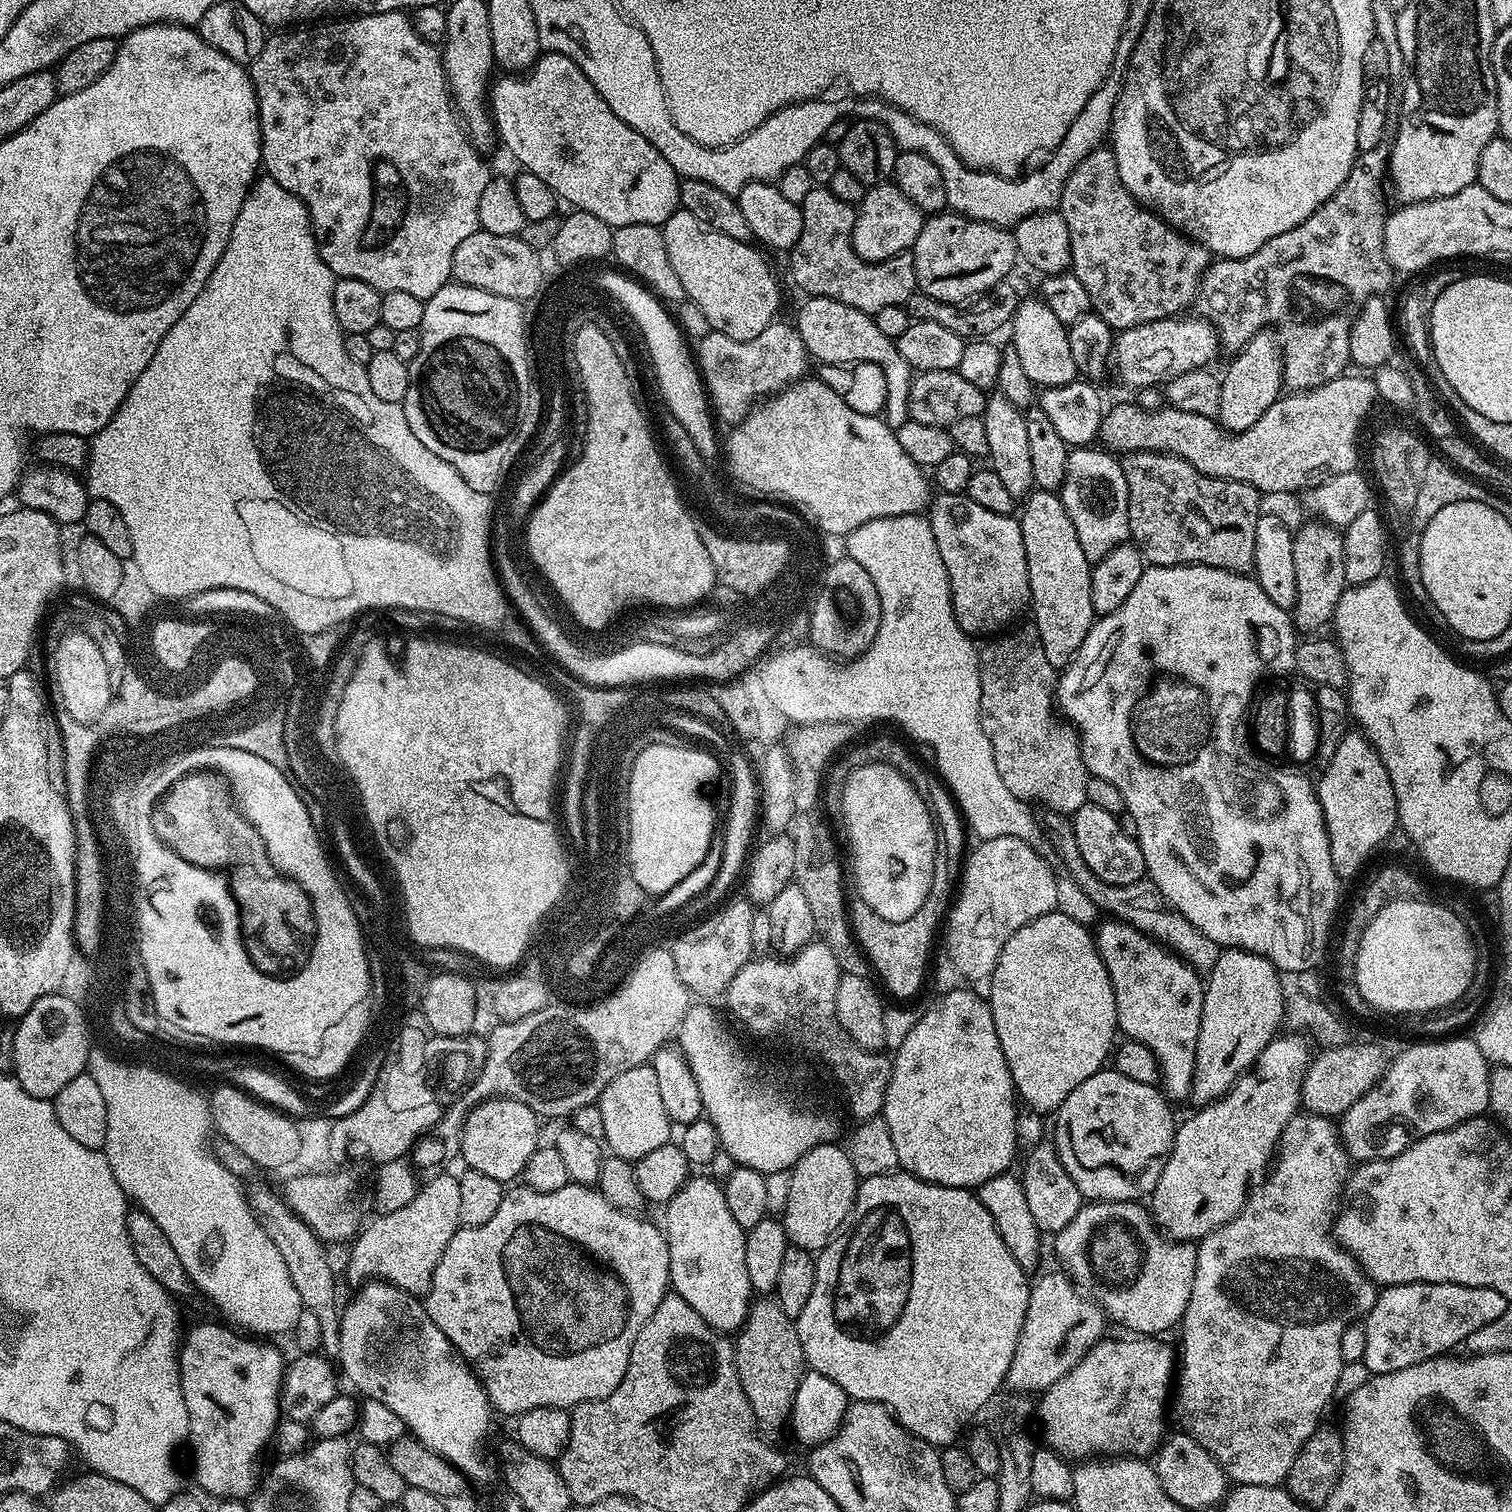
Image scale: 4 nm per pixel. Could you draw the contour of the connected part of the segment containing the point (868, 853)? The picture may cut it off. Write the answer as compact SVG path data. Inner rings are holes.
M867 764L850 774L844 796L843 827L848 827L852 847L850 876L856 879L860 900L885 925L914 918L930 894L934 870L938 867L938 829L929 801L919 796L915 786L889 764Z

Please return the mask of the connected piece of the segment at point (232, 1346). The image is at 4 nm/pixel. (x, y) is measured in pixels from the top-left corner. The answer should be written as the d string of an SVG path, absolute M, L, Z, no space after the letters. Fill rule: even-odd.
M196 1324L192 1329L183 1333L180 1342L180 1385L182 1386L182 1398L188 1415L188 1439L187 1447L192 1447L192 1472L196 1480L208 1492L213 1492L216 1498L248 1498L258 1487L258 1472L256 1476L256 1464L252 1456L256 1456L264 1447L269 1446L270 1441L276 1435L277 1424L282 1420L282 1409L280 1406L280 1388L284 1385L284 1369L286 1359L272 1344L259 1344L259 1339L248 1338L246 1340L239 1331L220 1324Z

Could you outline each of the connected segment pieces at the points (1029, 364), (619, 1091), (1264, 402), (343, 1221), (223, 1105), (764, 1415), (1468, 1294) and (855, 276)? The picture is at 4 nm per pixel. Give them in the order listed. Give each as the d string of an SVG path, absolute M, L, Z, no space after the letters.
M1039 298L1021 299L1020 305L1016 307L1016 313L1012 315L1011 328L1010 347L1018 354L1022 366L1033 384L1041 389L1046 389L1050 386L1069 384L1071 380L1077 379L1074 354L1070 354L1068 328L1062 322L1058 322L1058 318L1050 310L1050 306L1046 306L1044 300Z
M651 1063L639 1064L626 1070L626 1074L618 1074L618 1078L614 1078L614 1082L610 1082L606 1090L602 1090L598 1103L602 1110L602 1126L606 1126L603 1143L611 1155L635 1162L650 1154L650 1150L658 1150L658 1146L669 1143L671 1136L668 1135L674 1131L674 1125L668 1119L666 1106L662 1106L658 1078L654 1074Z
M1268 330L1254 334L1246 347L1231 359L1220 381L1218 423L1225 432L1241 432L1254 426L1254 422L1258 422L1258 418L1262 418L1262 414L1266 414L1266 410L1280 399L1284 388L1284 361L1277 337Z
M344 1170L332 1171L336 1172L304 1172L301 1176L292 1176L282 1189L282 1197L290 1211L306 1222L316 1237L328 1246L351 1241L366 1220L363 1206L356 1204L356 1196L352 1193L351 1178Z
M226 1082L221 1088L214 1089L213 1092L210 1092L209 1108L212 1111L212 1127L218 1133L219 1139L231 1142L233 1146L238 1146L238 1150L242 1150L242 1154L246 1154L246 1158L250 1158L250 1162L254 1162L257 1169L284 1168L300 1152L300 1132L295 1128L297 1125L293 1118L260 1103L240 1087Z
M775 1298L757 1299L749 1307L748 1316L744 1319L744 1325L742 1325L738 1335L735 1337L734 1347L736 1350L738 1378L742 1382L742 1390L746 1394L746 1398L754 1410L757 1425L763 1426L765 1429L767 1429L766 1427L780 1428L783 1424L785 1427L792 1415L794 1394L798 1390L806 1371L802 1342L798 1338L798 1330L793 1317L788 1316L786 1310L782 1310L782 1306Z
M1390 1284L1379 1289L1376 1301L1367 1316L1363 1317L1362 1323L1366 1330L1366 1354L1363 1362L1368 1367L1369 1373L1374 1376L1382 1374L1390 1374L1394 1370L1402 1370L1406 1366L1414 1366L1423 1360L1433 1360L1436 1356L1442 1356L1453 1351L1452 1348L1463 1345L1464 1340L1474 1334L1474 1330L1479 1330L1480 1327L1488 1325L1490 1322L1495 1322L1501 1314L1506 1314L1506 1310L1510 1306L1510 1302L1506 1298L1502 1298L1502 1294L1498 1294L1498 1290L1490 1290L1489 1288L1475 1288L1474 1286L1462 1286L1461 1284Z
M826 186L812 188L799 201L802 214L802 234L798 234L798 242L791 248L792 280L808 296L834 298L834 302L842 302L846 306L854 306L854 310L862 310L867 316L875 317L878 310L886 306L907 305L909 298L918 290L914 262L911 251L900 252L894 258L883 260L877 264L858 258L852 245L852 231L856 221L856 208L836 198Z

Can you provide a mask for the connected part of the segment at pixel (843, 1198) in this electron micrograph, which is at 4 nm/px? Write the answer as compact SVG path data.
M839 1143L819 1144L790 1169L790 1198L782 1213L784 1233L793 1248L819 1254L845 1227L856 1201L858 1177L847 1151Z

